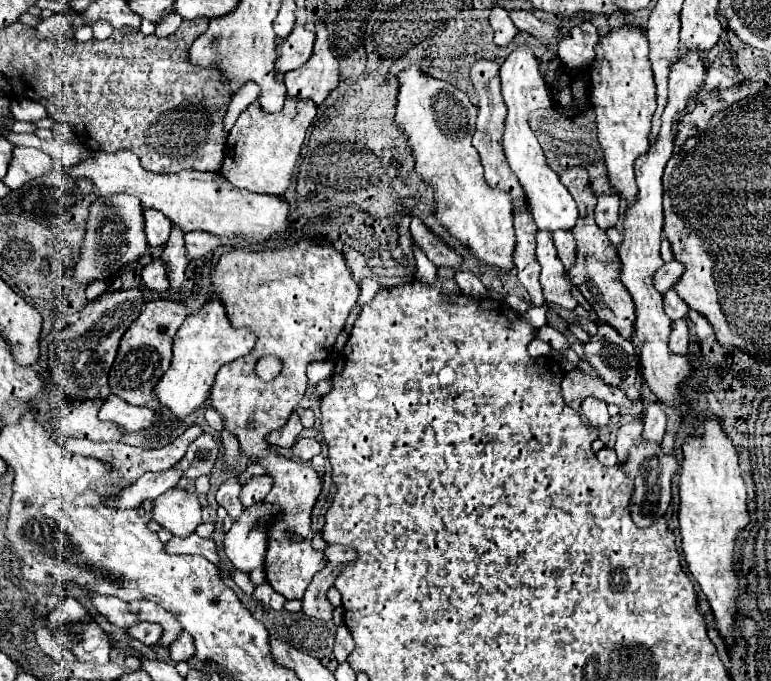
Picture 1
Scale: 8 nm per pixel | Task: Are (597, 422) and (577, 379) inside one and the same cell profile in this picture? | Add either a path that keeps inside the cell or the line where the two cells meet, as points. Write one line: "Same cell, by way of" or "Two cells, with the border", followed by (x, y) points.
Two cells, with the border (580, 411), (582, 402), (590, 396), (609, 404)

